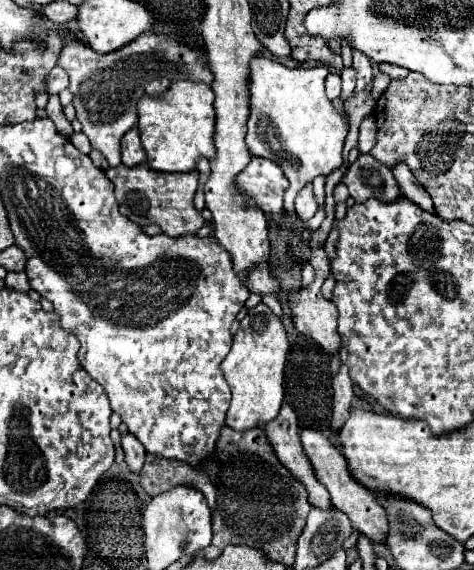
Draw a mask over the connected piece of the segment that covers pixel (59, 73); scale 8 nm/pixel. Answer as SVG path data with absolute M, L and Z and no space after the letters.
M54 66L48 76L48 94L58 94L68 86L68 74L62 66Z

